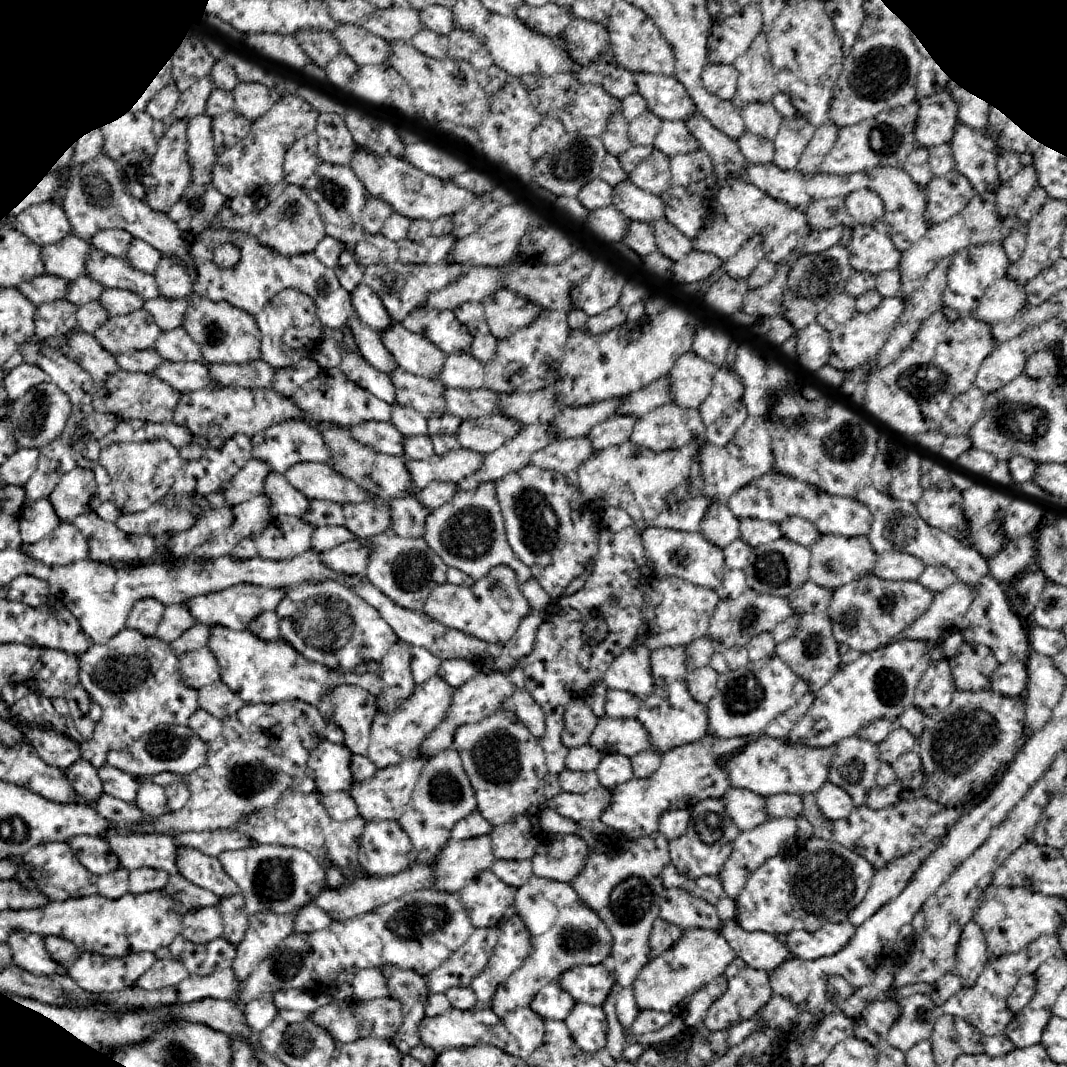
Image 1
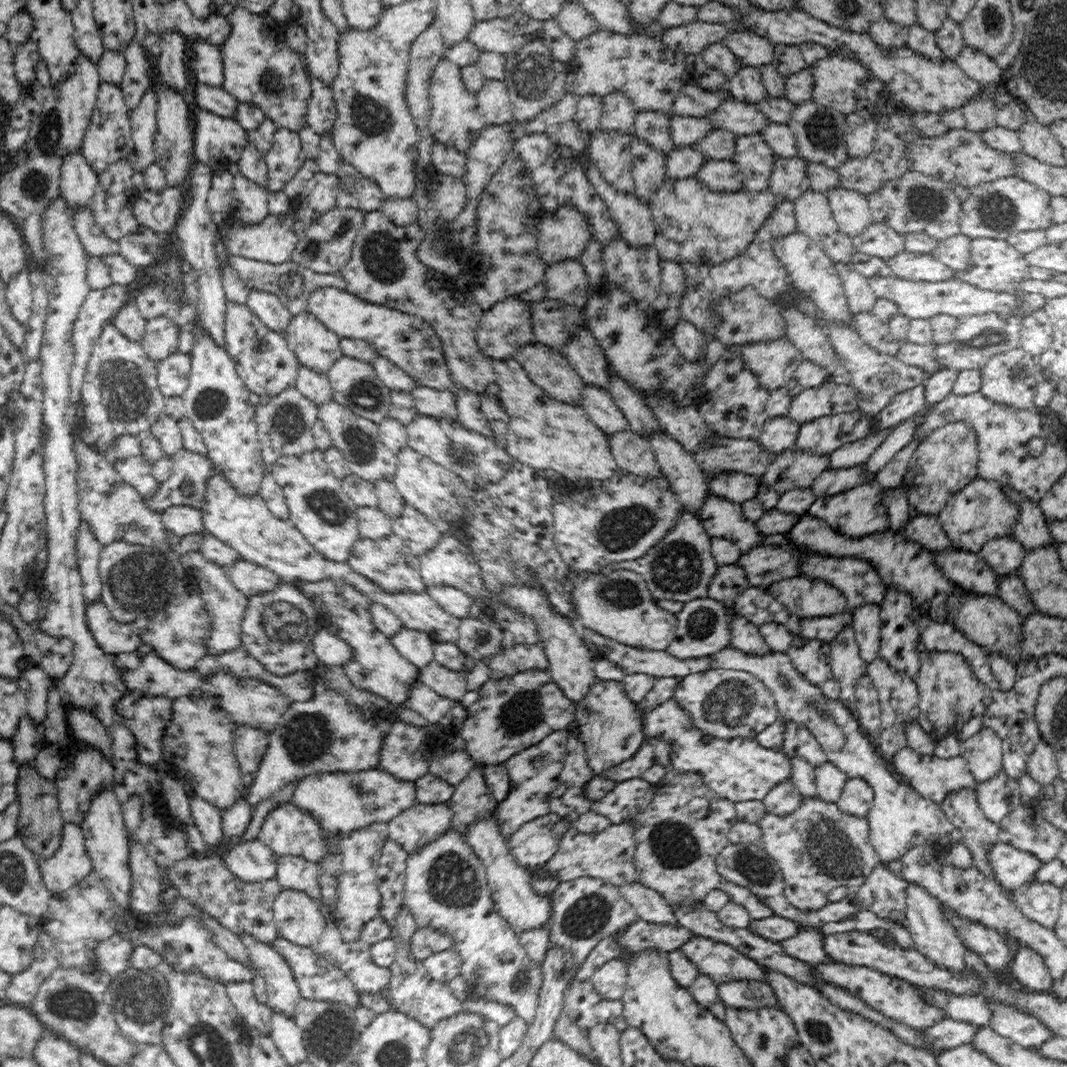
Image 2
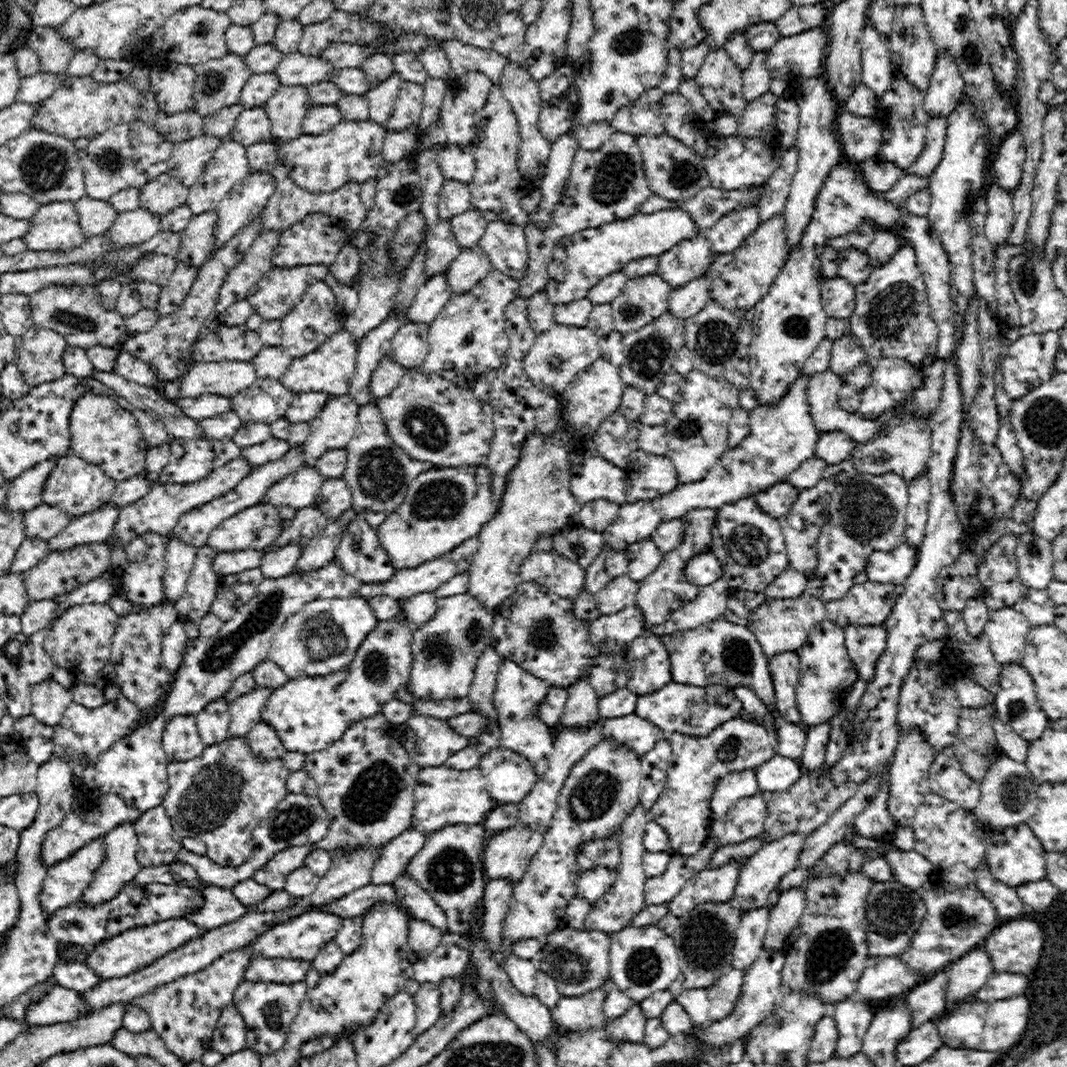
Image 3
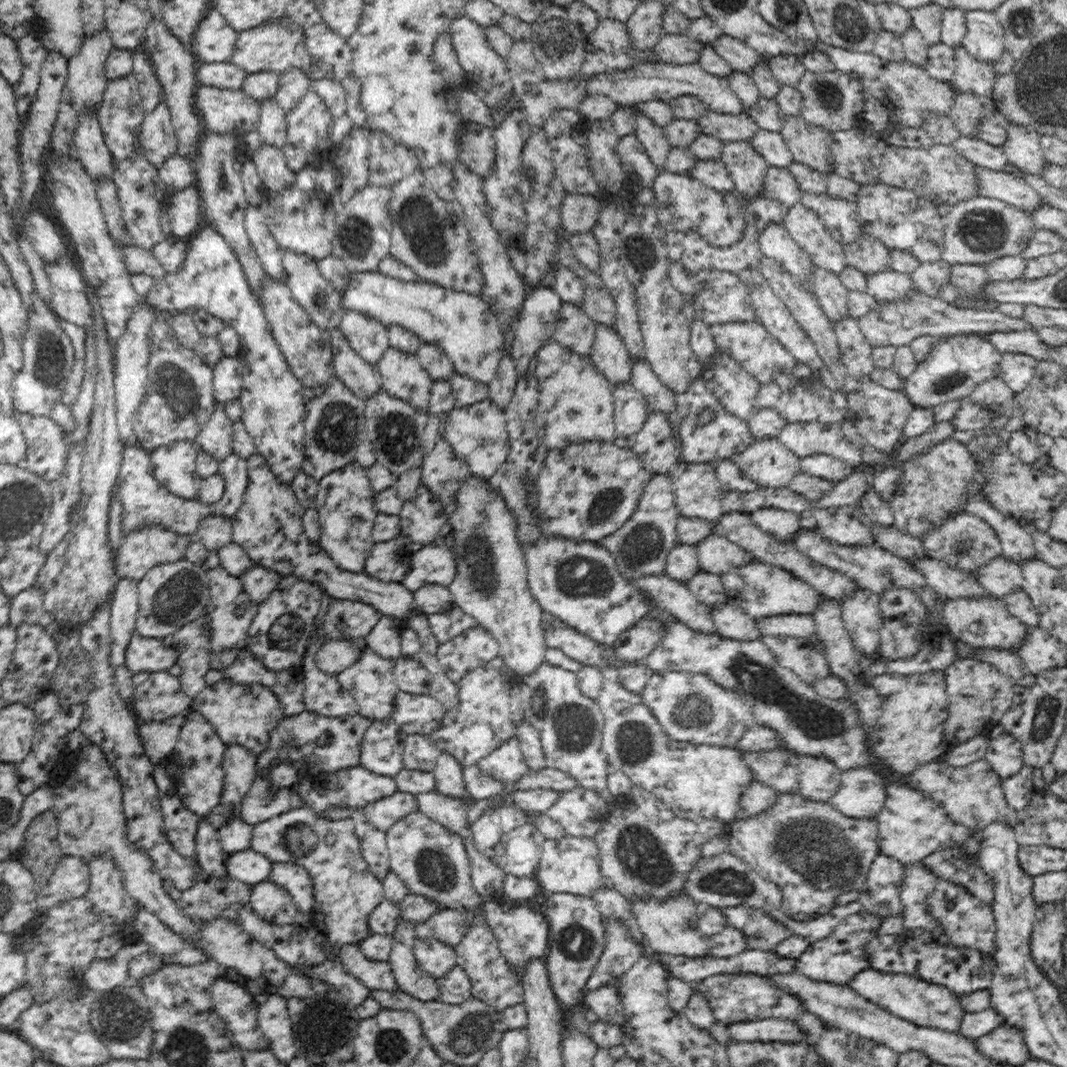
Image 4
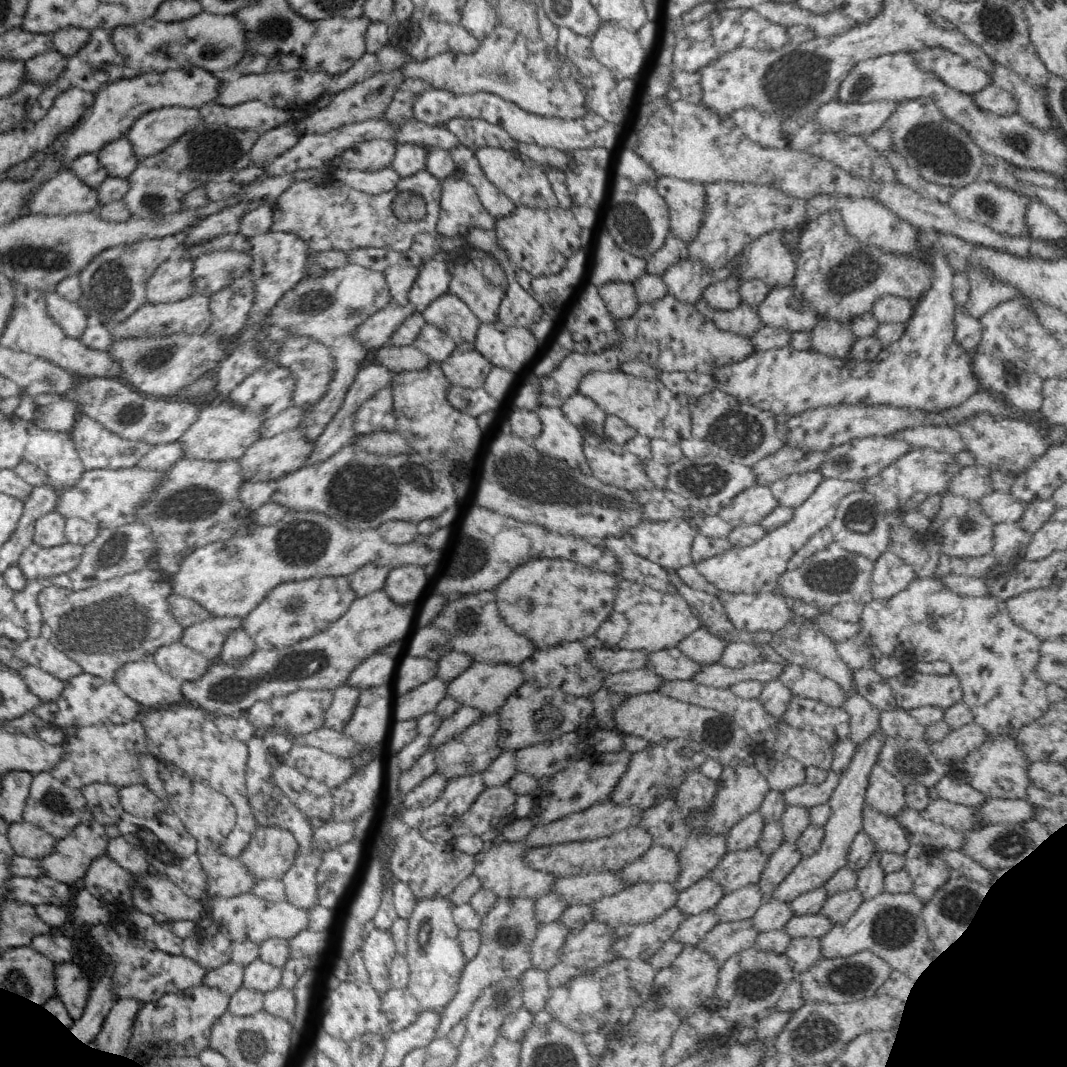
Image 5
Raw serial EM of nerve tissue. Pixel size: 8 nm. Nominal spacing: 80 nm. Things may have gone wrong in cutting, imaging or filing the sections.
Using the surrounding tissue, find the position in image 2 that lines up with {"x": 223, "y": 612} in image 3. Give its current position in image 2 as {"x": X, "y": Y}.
{"x": 824, "y": 673}

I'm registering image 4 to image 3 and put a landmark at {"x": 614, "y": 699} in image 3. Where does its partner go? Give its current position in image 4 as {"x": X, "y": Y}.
{"x": 410, "y": 777}

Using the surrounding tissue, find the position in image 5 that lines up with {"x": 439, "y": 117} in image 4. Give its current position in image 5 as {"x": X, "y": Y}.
{"x": 892, "y": 636}

